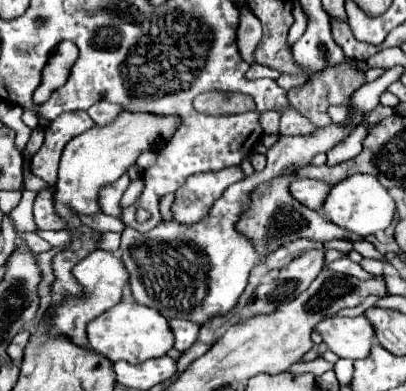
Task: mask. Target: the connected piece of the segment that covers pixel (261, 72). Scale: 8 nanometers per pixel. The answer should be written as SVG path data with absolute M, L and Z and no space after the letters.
M253 63L251 69L247 71L247 77L249 77L249 79L261 79L261 77L277 79L279 75L281 75L279 71L273 71L273 69L269 69L269 67L261 67L261 65L257 65L257 63Z

